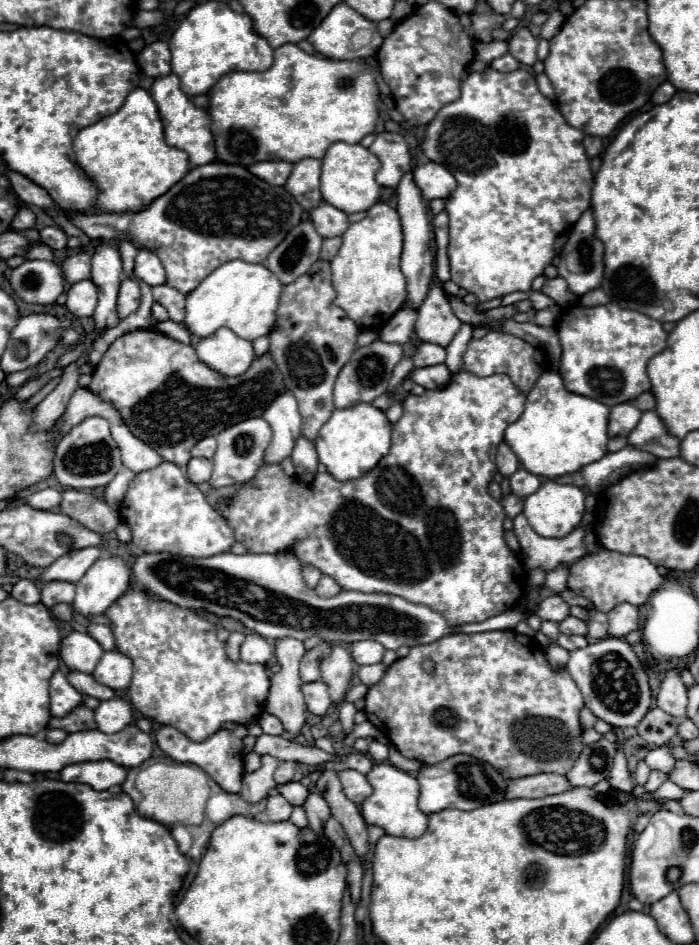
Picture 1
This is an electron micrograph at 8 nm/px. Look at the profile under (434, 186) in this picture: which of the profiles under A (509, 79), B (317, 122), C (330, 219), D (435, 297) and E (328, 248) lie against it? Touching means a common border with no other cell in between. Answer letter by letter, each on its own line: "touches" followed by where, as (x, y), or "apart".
A: touches (450, 172)
B: apart
C: apart
D: apart
E: apart

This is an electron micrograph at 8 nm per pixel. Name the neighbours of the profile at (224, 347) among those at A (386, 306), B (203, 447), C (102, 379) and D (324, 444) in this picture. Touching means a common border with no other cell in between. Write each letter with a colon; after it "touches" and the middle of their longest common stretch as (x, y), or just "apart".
A: apart
B: apart
C: touches (218, 371)
D: apart

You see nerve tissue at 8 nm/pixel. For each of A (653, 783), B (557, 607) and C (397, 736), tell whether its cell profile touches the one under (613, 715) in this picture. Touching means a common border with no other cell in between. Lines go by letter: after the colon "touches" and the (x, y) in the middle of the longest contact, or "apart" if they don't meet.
A: apart
B: apart
C: touches (576, 684)

